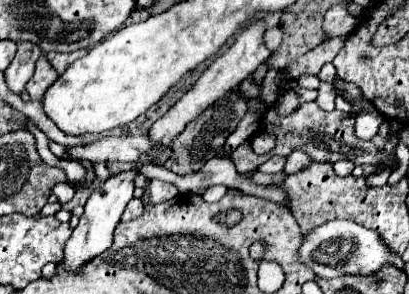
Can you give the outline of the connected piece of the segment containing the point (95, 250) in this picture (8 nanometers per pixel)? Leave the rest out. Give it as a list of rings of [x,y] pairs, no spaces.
[[[142,155],[136,163],[134,169],[130,171],[120,171],[116,175],[110,175],[86,201],[84,205],[84,215],[80,217],[78,227],[74,229],[72,237],[68,239],[66,247],[64,247],[64,265],[68,271],[78,271],[84,263],[92,261],[96,255],[100,255],[102,251],[106,251],[112,245],[112,233],[124,213],[124,207],[128,205],[128,201],[134,197],[134,177],[140,175],[140,167],[148,165],[152,159],[152,155]]]

